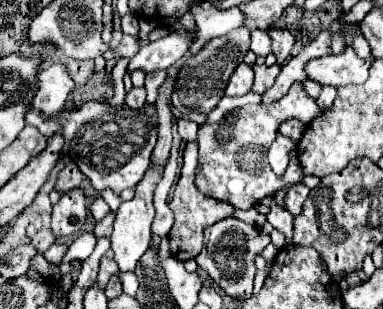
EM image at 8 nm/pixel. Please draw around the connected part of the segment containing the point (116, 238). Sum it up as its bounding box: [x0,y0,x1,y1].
[111,170,161,272]

